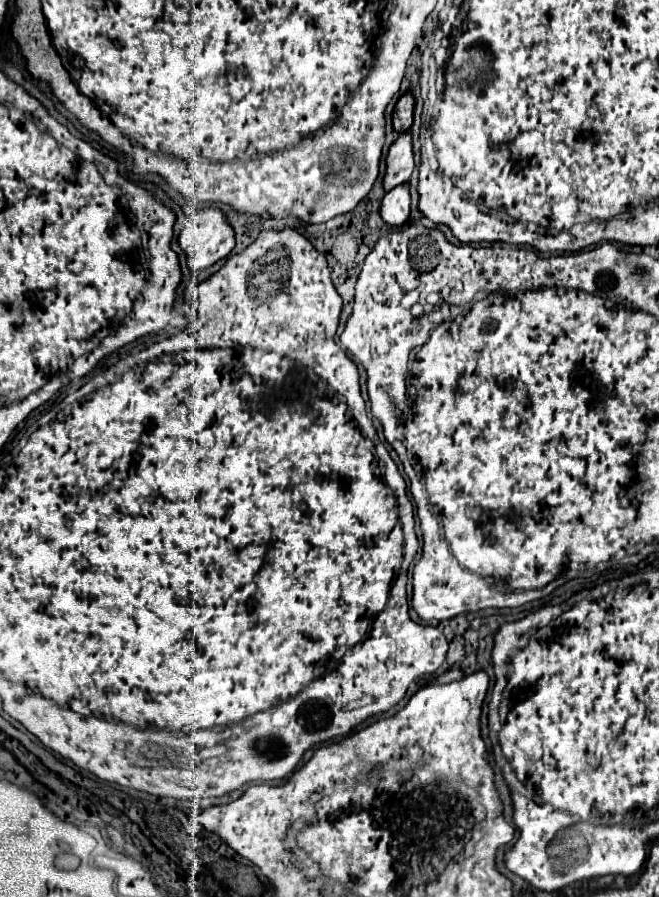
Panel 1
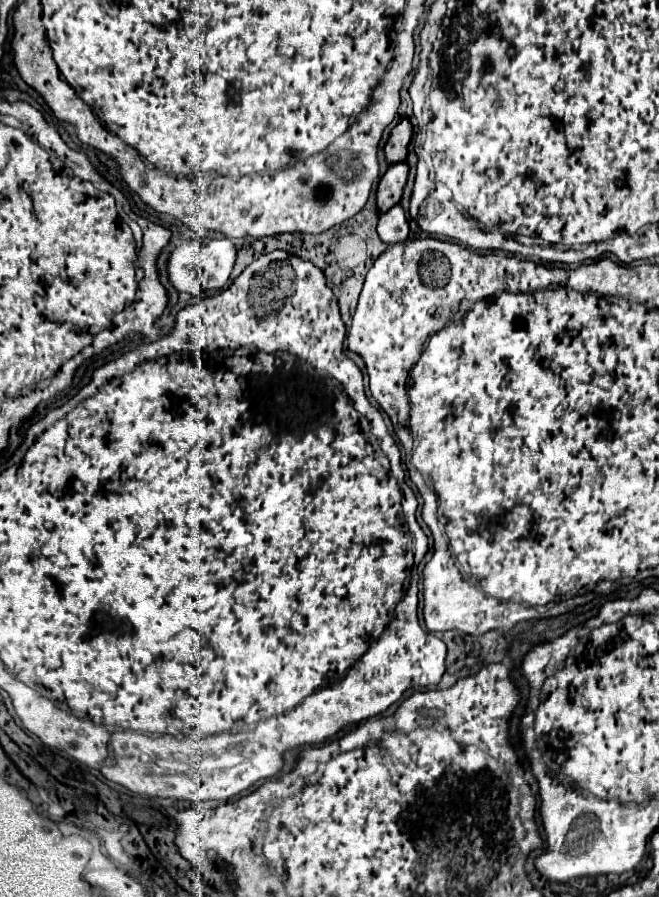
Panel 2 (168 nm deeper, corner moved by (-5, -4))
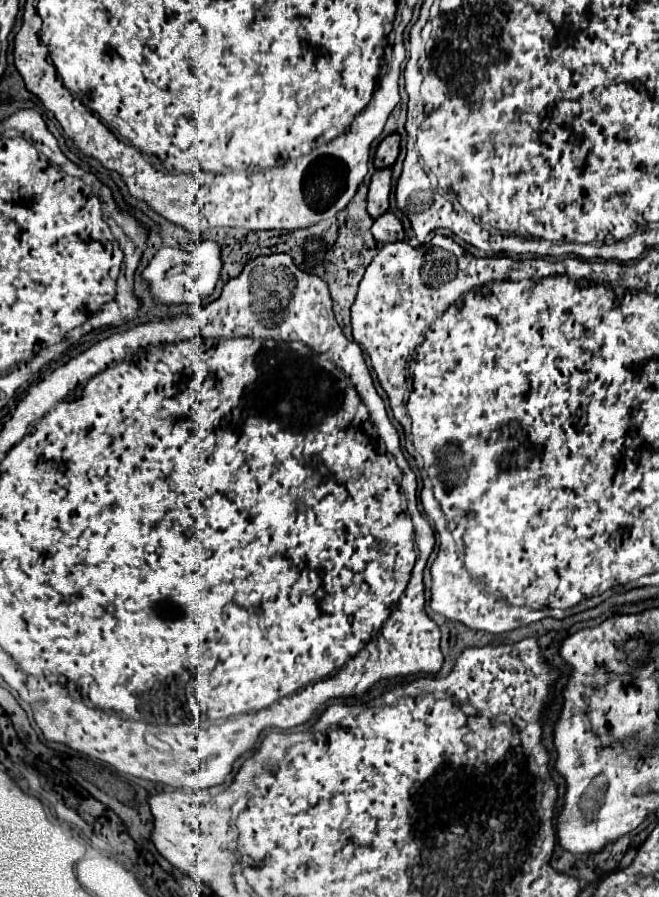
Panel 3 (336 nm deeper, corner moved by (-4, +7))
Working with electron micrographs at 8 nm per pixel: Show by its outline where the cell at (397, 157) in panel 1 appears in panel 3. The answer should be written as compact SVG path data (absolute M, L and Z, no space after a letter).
M391 169L375 171L367 195L367 211L373 219L389 209L389 193L391 193Z

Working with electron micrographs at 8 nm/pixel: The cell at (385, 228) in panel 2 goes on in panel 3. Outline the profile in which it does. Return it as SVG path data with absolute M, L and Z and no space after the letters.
M387 211L385 215L377 217L373 227L371 227L371 233L373 237L379 241L379 243L391 243L391 241L401 241L403 239L403 225L401 221L397 219L395 213Z

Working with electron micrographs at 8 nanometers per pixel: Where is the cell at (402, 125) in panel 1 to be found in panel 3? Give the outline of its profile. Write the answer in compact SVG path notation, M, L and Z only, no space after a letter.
M393 133L389 137L385 137L379 147L377 147L377 159L375 159L375 167L383 169L383 167L391 167L399 155L399 133Z

